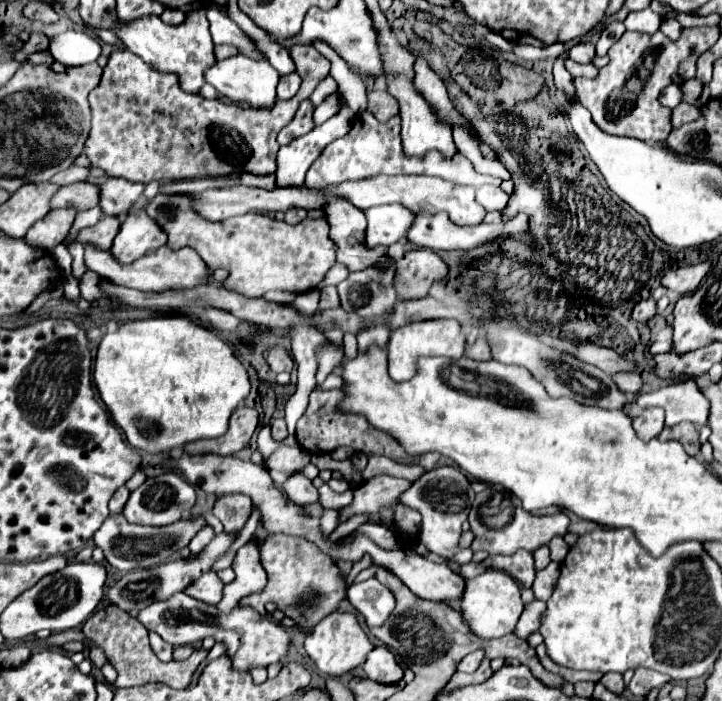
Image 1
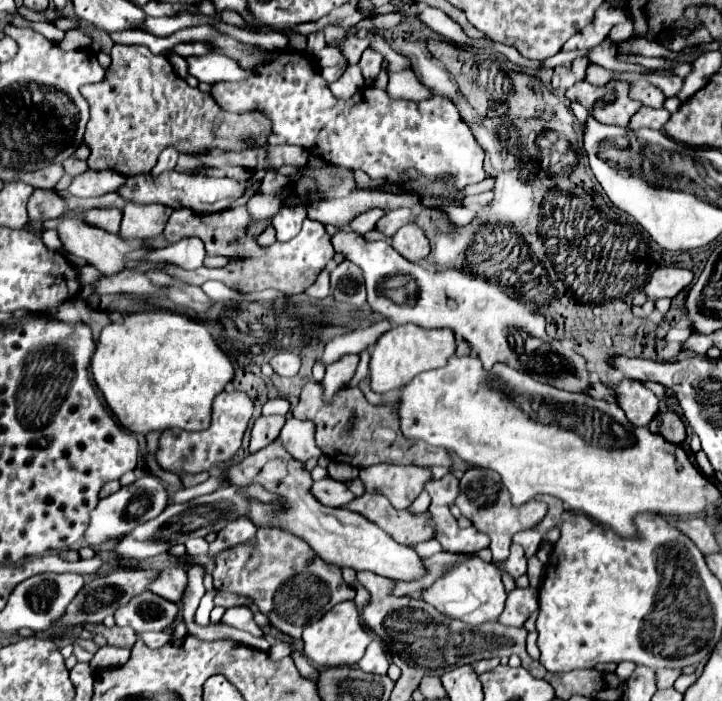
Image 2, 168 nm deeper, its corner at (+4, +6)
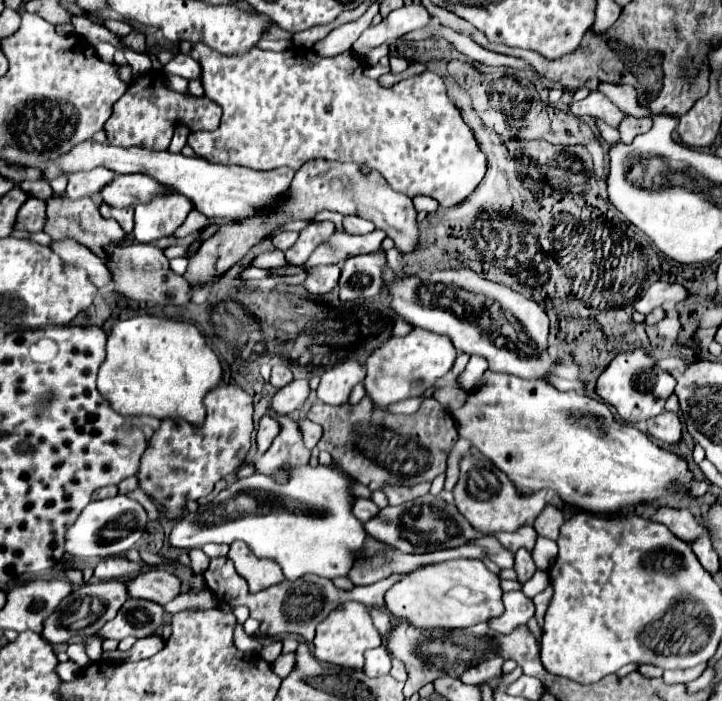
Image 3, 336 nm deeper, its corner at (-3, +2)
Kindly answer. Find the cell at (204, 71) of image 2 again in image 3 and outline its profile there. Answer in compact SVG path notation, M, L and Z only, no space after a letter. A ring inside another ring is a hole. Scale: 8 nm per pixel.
M177 53L165 67L163 67L165 73L171 73L171 75L179 75L179 77L185 77L185 79L201 79L201 65L191 59L189 55L183 55L183 53Z

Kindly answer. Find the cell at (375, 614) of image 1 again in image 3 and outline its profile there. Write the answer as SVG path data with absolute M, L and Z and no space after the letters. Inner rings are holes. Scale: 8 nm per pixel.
M337 465L293 469L285 485L253 473L247 479L233 481L213 501L177 519L169 535L169 545L175 549L193 549L207 543L245 541L257 557L275 559L291 581L305 573L329 579L347 577L353 567L351 553L363 545L367 535L363 523L353 517L351 503L349 479Z

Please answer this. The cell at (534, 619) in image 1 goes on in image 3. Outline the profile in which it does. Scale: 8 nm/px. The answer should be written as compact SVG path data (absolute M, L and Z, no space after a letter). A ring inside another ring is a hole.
M523 591L503 593L503 603L505 603L505 613L489 621L491 629L495 629L497 633L511 633L517 625L527 625L527 621L535 617L533 599L527 597Z

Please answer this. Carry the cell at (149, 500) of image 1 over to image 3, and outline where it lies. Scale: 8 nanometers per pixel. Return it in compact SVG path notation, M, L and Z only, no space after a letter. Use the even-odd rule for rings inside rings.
M117 495L111 499L91 501L79 515L73 529L69 529L65 551L71 557L111 557L111 555L123 555L127 553L145 533L145 527L149 523L145 507L127 497Z

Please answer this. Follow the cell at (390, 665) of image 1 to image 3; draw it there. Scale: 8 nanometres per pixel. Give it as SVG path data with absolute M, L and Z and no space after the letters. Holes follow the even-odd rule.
M385 645L369 649L369 653L365 653L365 667L363 673L367 677L379 677L379 675L387 675L391 671L391 653Z

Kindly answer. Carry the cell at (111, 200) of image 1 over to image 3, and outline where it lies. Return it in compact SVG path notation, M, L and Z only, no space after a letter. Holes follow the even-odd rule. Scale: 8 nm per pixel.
M95 167L91 171L81 171L81 173L69 173L69 185L67 185L67 197L69 199L83 199L83 197L93 197L99 193L105 185L109 185L117 173L105 167Z

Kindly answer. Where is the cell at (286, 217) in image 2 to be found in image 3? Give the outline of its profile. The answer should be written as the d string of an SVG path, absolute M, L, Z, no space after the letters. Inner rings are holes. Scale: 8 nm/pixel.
M283 231L283 233L279 233L279 235L273 237L273 245L275 245L277 249L287 251L287 249L297 241L297 237L299 237L299 233L295 233L295 231Z

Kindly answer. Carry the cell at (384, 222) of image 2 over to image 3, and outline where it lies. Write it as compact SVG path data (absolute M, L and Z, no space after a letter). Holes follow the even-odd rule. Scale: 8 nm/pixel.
M375 229L369 235L349 235L349 233L335 233L325 245L321 245L311 261L309 267L315 265L329 265L329 263L339 263L345 261L347 257L353 255L365 255L365 253L373 253L381 247L381 241L385 239L385 231Z

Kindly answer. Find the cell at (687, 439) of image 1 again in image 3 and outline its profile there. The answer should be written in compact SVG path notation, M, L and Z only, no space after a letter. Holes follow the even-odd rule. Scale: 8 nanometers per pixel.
M663 411L661 417L653 417L647 421L647 431L651 437L675 445L681 441L681 421L677 413Z

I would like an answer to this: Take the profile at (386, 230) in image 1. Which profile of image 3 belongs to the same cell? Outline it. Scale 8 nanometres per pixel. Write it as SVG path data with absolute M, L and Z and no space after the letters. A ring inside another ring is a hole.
M355 215L345 217L343 227L345 227L345 231L347 231L347 233L351 233L351 235L365 235L365 233L371 233L371 231L375 229L375 225L373 225L373 223L369 223L367 219L355 217Z

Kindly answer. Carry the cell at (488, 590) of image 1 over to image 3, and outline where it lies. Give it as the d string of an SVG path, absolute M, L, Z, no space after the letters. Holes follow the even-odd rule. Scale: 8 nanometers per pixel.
M453 559L425 565L395 583L387 595L387 611L397 619L407 619L421 629L465 629L489 621L503 613L501 579L477 559Z

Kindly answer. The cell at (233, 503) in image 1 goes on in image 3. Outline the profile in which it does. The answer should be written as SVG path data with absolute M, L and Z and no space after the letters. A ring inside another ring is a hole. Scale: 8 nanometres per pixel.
M241 541L231 543L229 559L235 563L237 573L241 573L241 577L247 579L253 593L283 581L283 571L277 565L277 561L255 557L253 551Z

